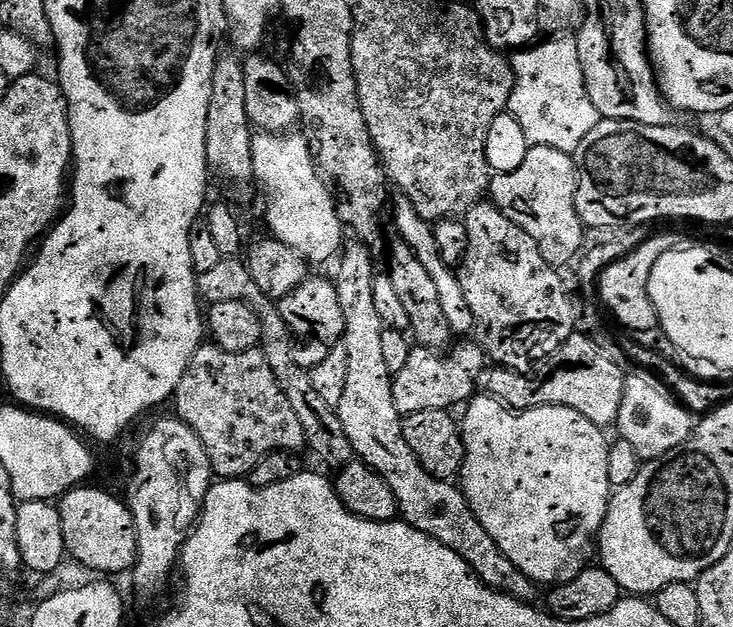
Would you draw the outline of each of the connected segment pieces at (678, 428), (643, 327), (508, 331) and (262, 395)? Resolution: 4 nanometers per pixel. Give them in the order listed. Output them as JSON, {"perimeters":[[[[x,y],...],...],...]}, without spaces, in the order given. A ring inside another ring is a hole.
{"perimeters":[[[[629,375],[624,382],[622,406],[615,422],[615,427],[620,428],[619,439],[630,442],[630,446],[638,450],[640,459],[644,462],[658,460],[679,444],[686,443],[694,427],[693,413],[679,399],[669,395],[661,381],[657,380],[651,380],[648,376]]],[[[660,232],[657,236],[649,235],[645,238],[634,251],[626,254],[618,262],[614,262],[600,275],[598,281],[598,293],[600,292],[600,300],[608,307],[608,312],[621,324],[624,328],[629,328],[629,333],[640,334],[636,332],[648,332],[651,328],[655,329],[659,325],[660,319],[654,310],[654,302],[650,298],[650,274],[654,270],[654,265],[658,262],[658,258],[662,258],[662,254],[670,254],[670,250],[681,247],[682,240],[676,232]]],[[[481,202],[475,204],[473,208],[469,208],[463,217],[466,226],[466,234],[468,235],[468,245],[466,246],[466,258],[460,263],[458,275],[462,282],[462,290],[466,293],[466,303],[469,304],[471,312],[474,314],[474,322],[479,331],[484,331],[484,340],[482,339],[482,347],[484,355],[493,365],[501,368],[513,368],[515,372],[527,373],[536,364],[536,360],[544,360],[547,356],[555,357],[562,345],[568,341],[578,328],[578,311],[574,305],[568,301],[568,292],[564,289],[564,280],[559,276],[557,269],[553,265],[546,262],[546,258],[542,258],[542,250],[538,250],[538,242],[534,242],[534,238],[530,238],[530,234],[526,234],[526,230],[522,230],[522,226],[518,226],[511,220],[503,208],[499,208],[497,204],[491,202]]],[[[201,346],[190,366],[186,366],[182,382],[178,382],[175,400],[175,415],[198,434],[217,477],[247,477],[266,454],[299,453],[305,447],[302,422],[298,422],[298,414],[294,414],[259,347],[227,352],[215,346]]]]}

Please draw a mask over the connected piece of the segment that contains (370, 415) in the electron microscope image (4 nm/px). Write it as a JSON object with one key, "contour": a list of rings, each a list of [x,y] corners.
{"contour":[[[355,238],[349,239],[339,253],[340,265],[334,275],[338,306],[342,306],[344,319],[342,343],[348,355],[346,391],[342,394],[342,402],[335,408],[342,422],[342,430],[346,430],[346,438],[350,438],[350,446],[358,459],[386,478],[386,486],[394,490],[396,506],[405,524],[450,546],[450,550],[468,563],[486,586],[505,592],[516,600],[535,601],[538,591],[536,581],[522,574],[518,566],[514,566],[514,562],[510,562],[510,558],[498,550],[498,542],[486,534],[482,522],[478,522],[474,510],[470,510],[463,491],[455,483],[430,475],[422,462],[418,462],[414,450],[410,450],[410,442],[406,442],[404,422],[398,406],[394,404],[394,374],[386,366],[386,353],[382,351],[385,326],[374,306],[374,282],[378,269],[372,261],[372,252],[369,245]]]}

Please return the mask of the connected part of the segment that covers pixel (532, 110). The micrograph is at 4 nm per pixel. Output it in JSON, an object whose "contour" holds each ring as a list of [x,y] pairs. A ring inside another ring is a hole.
{"contour":[[[557,34],[517,51],[510,63],[514,90],[510,94],[507,111],[518,118],[528,145],[550,146],[554,150],[576,153],[582,146],[582,138],[598,126],[601,116],[586,90],[575,35]]]}

